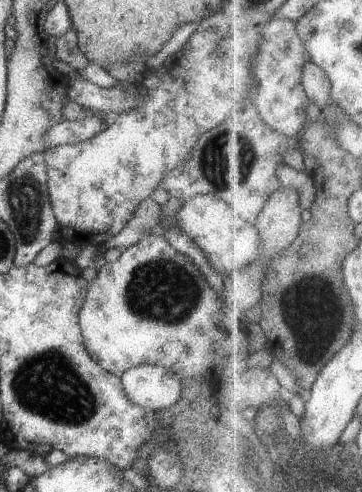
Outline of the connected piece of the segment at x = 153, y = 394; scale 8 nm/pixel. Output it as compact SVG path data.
M140 365L120 378L123 391L134 404L155 412L176 404L186 387L174 371L160 365Z

